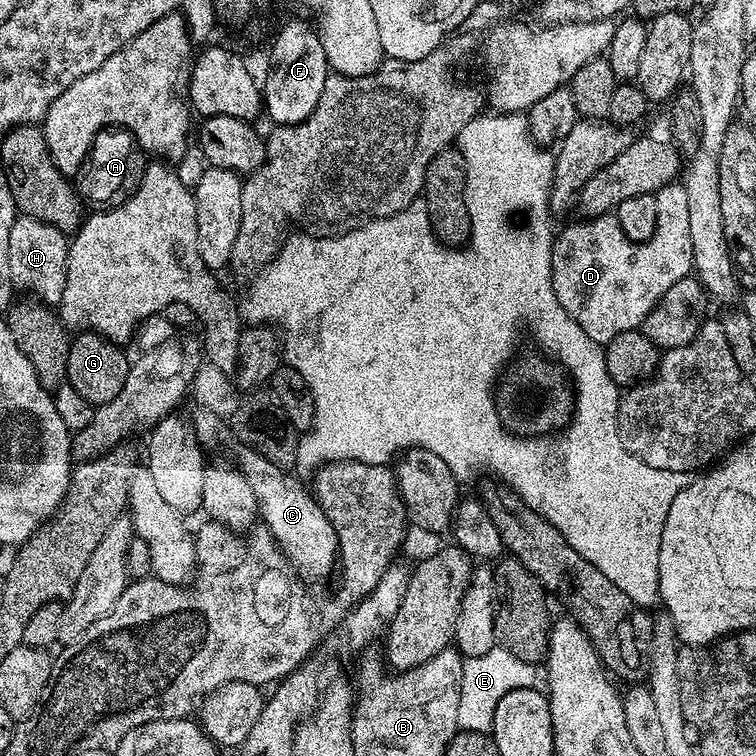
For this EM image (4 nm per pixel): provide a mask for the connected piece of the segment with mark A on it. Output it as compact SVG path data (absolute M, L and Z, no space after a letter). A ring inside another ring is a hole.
M110 127L99 132L90 146L84 165L78 173L78 191L81 201L88 200L92 206L117 208L140 184L146 167L146 153L126 128ZM145 159L145 160L144 160ZM80 180L80 184L79 184Z

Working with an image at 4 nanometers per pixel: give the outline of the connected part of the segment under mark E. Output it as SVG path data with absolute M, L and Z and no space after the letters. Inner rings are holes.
M502 647L491 648L481 656L469 656L462 666L462 682L460 683L460 697L458 698L457 729L465 732L491 733L494 722L494 710L510 690L519 688L535 688L537 665L522 662L522 658L514 658Z

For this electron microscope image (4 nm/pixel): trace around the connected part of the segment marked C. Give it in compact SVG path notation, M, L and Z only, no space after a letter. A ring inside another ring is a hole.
M247 446L237 447L235 467L250 484L254 492L259 519L268 527L267 535L275 540L276 547L284 553L289 565L305 581L324 580L333 575L338 564L338 538L330 518L320 509L315 495L296 474L287 476L281 465L270 462L261 452Z

